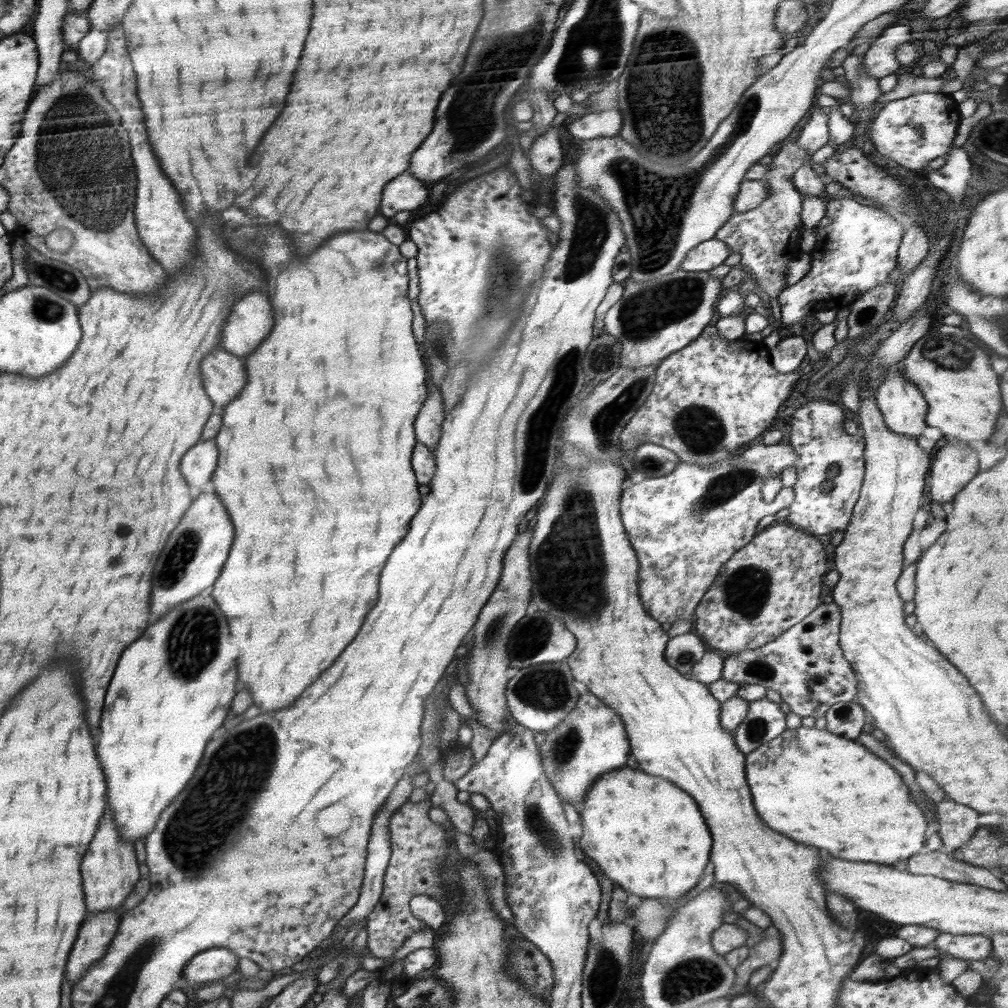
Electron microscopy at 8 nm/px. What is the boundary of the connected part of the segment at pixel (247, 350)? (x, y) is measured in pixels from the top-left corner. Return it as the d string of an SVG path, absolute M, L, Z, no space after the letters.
M260 292L246 294L232 306L222 328L220 346L230 354L246 358L268 338L272 324L274 312L270 300Z

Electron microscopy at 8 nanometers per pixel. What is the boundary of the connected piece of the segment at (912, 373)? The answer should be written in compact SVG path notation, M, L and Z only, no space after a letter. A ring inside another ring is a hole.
M929 331L915 343L900 364L903 364L904 377L916 384L928 403L926 424L940 428L944 440L957 439L969 443L986 440L996 432L996 418L1002 410L1002 400L1000 400L1000 378L990 368L988 354L978 350L972 358L969 356L970 351L966 351L963 346L956 343L962 339L960 335L938 339L936 332ZM936 363L947 368L940 368Z

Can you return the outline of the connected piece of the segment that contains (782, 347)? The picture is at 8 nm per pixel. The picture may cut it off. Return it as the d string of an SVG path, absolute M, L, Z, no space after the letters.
M802 335L787 336L770 350L772 366L782 374L794 372L803 364L807 356L806 350L808 350L808 342Z

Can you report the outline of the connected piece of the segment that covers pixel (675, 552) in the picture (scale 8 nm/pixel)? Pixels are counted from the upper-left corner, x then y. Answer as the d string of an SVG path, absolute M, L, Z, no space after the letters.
M761 442L752 444L742 454L736 451L718 463L681 462L666 476L648 477L624 490L620 504L621 520L630 544L637 552L638 594L650 616L661 623L671 624L675 620L693 618L695 608L716 580L721 567L758 533L756 528L760 520L793 504L795 493L792 487L783 486L780 493L767 502L762 497L762 484L768 476L781 476L784 468L796 466L796 462L798 453L791 444L766 445Z

